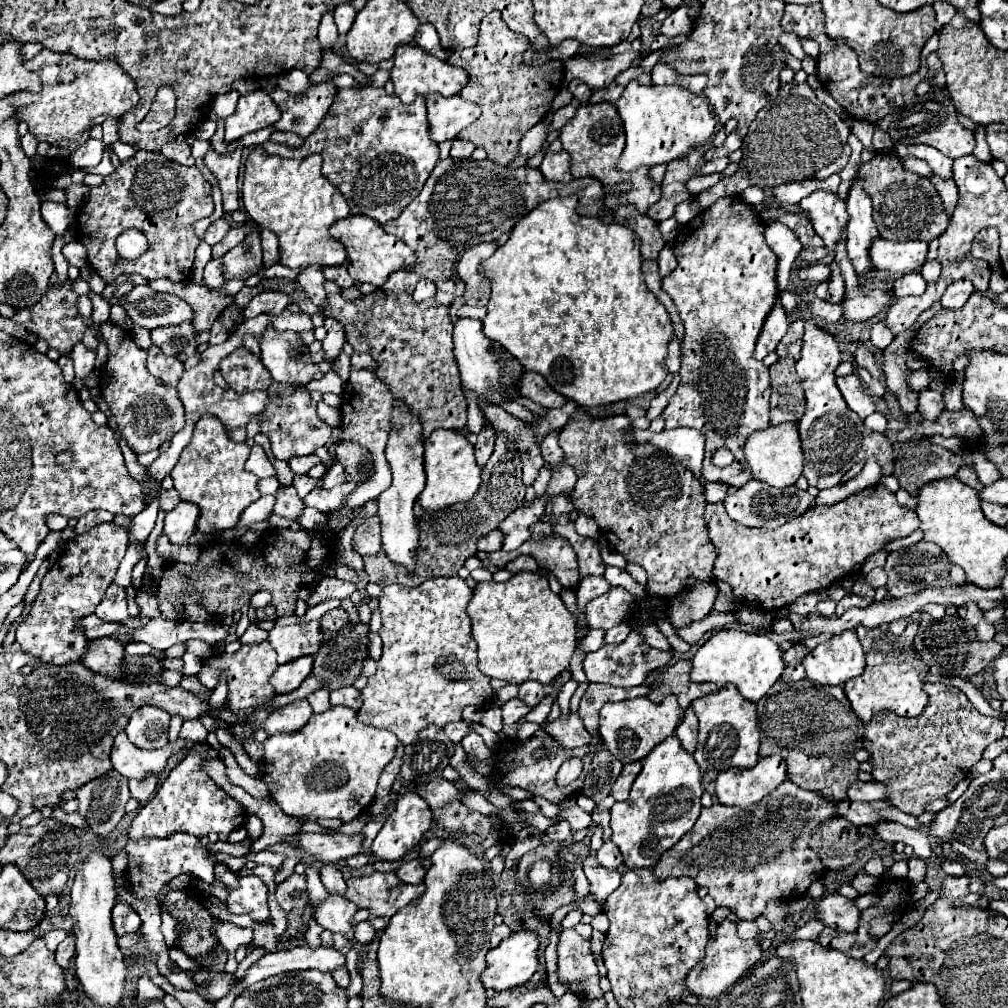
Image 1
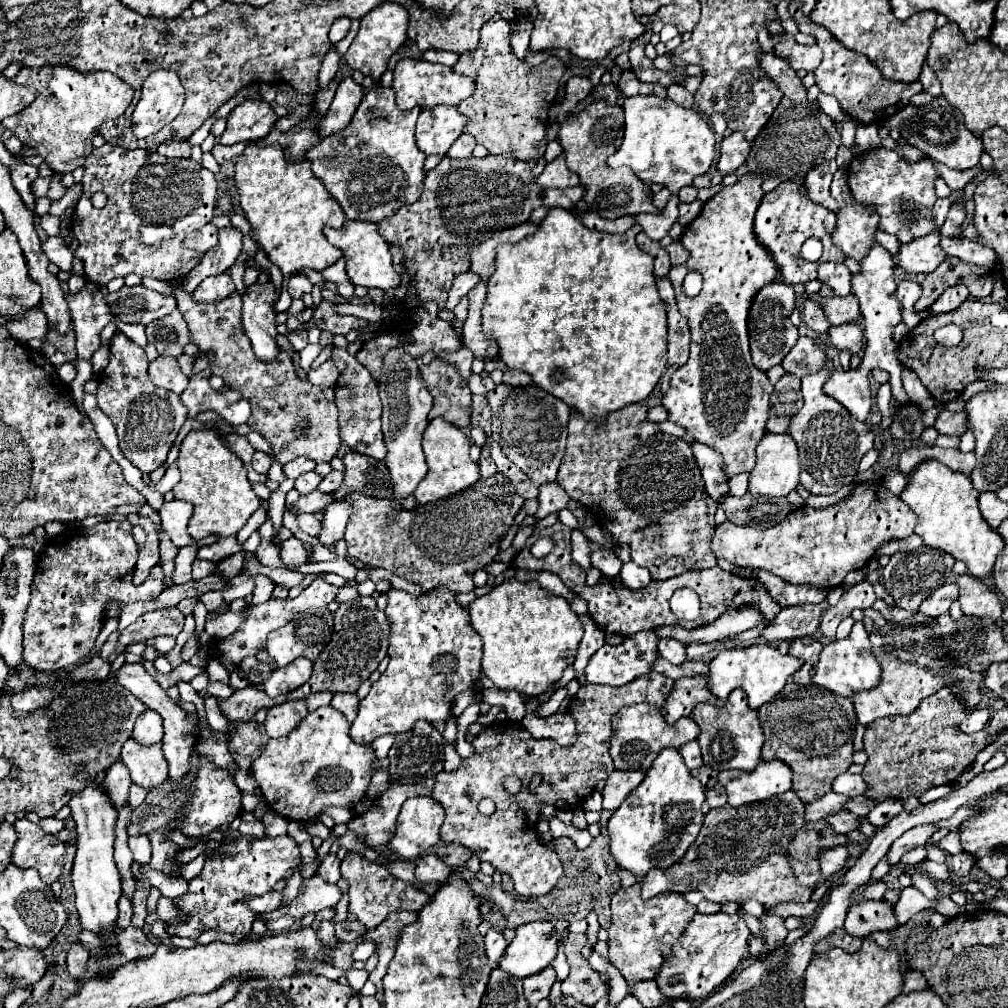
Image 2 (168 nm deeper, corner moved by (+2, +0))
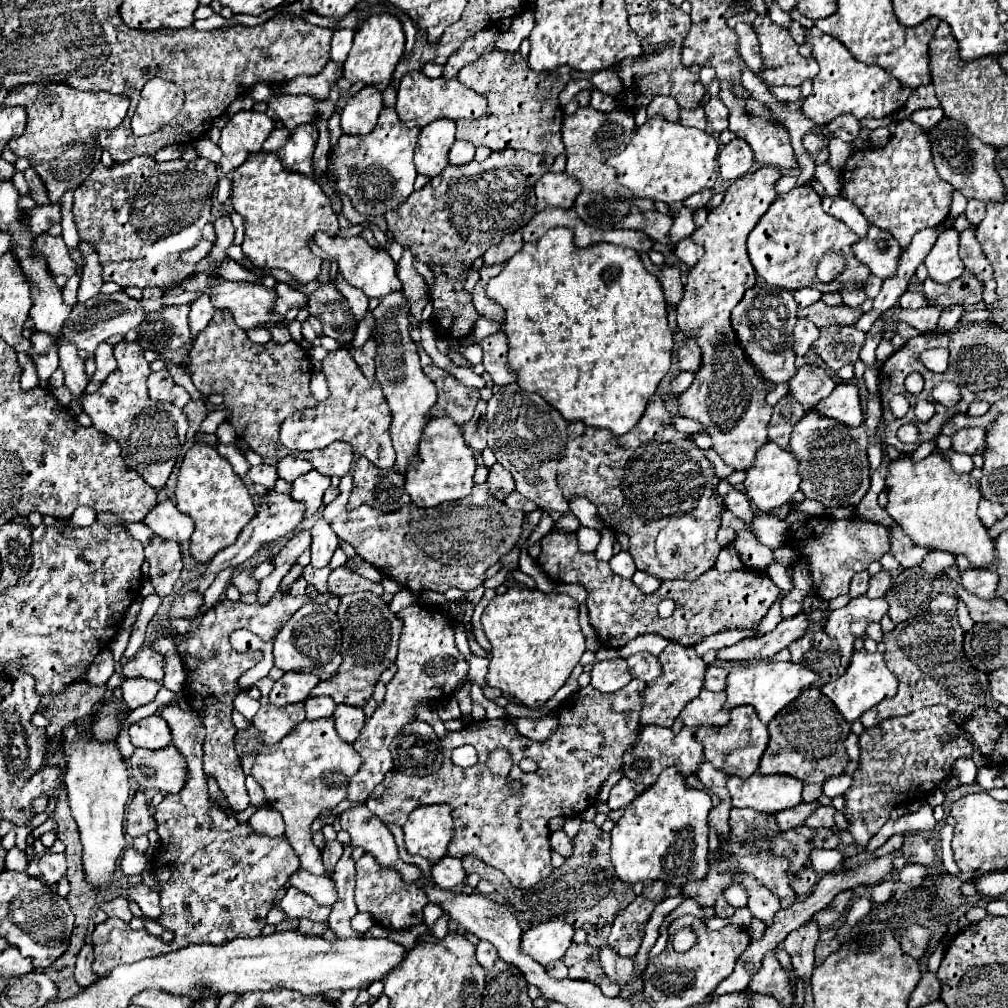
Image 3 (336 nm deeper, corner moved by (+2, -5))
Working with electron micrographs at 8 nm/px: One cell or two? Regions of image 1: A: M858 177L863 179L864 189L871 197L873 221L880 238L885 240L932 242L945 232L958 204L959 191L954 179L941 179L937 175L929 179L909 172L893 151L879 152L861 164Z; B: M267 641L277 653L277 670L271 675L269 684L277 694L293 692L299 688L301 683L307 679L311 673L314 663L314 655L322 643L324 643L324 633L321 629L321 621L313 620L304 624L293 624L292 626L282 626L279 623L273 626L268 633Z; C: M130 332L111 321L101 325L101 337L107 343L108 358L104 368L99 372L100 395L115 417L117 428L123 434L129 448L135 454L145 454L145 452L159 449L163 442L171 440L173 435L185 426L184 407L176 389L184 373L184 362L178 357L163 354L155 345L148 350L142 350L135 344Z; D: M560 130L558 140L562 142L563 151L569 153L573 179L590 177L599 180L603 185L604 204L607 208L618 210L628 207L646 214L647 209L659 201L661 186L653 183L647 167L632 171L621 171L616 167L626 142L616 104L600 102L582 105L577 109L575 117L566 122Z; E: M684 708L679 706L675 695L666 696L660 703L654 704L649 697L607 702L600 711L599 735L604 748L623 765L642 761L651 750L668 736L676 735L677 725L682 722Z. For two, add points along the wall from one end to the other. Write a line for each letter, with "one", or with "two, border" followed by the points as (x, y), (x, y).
A: two, border (930, 179), (930, 182), (940, 196), (944, 212), (949, 219)
B: two, border (313, 655), (301, 655), (279, 665)
C: two, border (147, 350), (146, 369), (163, 382), (175, 387)
D: one
E: one

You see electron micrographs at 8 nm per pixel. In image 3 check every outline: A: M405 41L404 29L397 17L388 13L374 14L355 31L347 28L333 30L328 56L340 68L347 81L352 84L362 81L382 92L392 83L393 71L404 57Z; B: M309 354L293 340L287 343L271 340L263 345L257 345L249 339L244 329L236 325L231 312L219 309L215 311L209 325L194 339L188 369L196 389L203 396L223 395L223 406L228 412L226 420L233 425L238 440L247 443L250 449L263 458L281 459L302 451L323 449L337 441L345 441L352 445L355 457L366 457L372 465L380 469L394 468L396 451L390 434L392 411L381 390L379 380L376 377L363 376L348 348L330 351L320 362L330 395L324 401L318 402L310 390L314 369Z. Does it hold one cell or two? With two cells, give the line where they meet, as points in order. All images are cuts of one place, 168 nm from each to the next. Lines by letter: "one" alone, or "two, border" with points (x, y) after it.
A: two, border (354, 31), (350, 49), (341, 71)
B: two, border (318, 404), (296, 410), (280, 425), (279, 440), (293, 453)

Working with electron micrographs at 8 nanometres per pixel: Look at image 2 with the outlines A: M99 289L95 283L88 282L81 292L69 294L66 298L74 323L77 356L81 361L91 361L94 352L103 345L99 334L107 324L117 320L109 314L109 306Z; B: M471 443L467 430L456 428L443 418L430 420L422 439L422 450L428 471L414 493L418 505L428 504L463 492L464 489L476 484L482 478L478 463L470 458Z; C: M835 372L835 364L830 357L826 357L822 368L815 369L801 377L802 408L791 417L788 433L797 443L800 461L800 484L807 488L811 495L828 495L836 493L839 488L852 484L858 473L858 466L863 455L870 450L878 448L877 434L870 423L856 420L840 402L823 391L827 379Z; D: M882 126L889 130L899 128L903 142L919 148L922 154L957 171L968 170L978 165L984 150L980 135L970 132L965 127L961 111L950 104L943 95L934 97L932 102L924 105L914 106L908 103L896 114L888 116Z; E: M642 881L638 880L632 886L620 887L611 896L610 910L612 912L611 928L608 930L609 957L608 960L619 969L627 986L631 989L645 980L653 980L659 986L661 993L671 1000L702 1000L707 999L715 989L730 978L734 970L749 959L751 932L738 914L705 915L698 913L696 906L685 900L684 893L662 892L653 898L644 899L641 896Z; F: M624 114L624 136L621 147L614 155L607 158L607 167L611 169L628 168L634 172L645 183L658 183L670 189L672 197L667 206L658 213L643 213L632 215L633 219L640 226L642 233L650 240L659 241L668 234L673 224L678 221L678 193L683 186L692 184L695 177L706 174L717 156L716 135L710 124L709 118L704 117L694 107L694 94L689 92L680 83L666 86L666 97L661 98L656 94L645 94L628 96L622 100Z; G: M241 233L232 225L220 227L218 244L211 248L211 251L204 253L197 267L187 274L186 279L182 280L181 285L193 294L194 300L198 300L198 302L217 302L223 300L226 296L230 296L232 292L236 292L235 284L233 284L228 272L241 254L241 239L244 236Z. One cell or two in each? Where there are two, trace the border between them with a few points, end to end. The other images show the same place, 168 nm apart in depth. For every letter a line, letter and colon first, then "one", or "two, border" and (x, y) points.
A: one
B: one
C: one
D: one
E: two, border (697, 912), (673, 946), (673, 957), (658, 970), (655, 977), (656, 980)
F: two, border (665, 97), (670, 97), (684, 107), (693, 107)
G: two, border (228, 271), (225, 270), (205, 277), (191, 292)

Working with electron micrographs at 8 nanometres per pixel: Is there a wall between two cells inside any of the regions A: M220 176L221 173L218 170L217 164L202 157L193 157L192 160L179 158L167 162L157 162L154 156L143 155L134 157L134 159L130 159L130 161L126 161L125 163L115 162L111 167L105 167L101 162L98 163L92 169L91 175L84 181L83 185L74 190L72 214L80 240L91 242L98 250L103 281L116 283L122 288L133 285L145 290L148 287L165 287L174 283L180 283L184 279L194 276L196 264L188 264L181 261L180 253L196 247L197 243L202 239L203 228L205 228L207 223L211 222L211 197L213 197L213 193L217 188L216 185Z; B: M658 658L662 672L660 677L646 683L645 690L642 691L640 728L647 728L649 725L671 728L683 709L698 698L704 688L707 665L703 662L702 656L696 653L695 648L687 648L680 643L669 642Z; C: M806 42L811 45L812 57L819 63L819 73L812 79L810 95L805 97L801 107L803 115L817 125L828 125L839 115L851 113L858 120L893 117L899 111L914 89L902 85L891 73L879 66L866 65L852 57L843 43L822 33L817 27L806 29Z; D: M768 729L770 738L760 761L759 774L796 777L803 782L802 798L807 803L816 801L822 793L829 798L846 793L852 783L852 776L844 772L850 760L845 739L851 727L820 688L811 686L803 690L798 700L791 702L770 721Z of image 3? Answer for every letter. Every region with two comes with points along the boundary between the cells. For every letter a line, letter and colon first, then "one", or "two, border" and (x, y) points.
A: one
B: one
C: one
D: two, border (844, 772), (829, 776), (822, 783), (823, 792)

